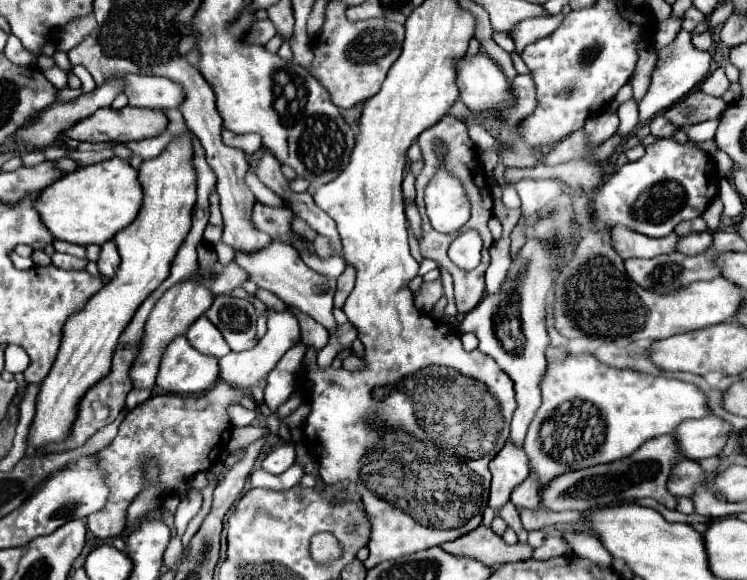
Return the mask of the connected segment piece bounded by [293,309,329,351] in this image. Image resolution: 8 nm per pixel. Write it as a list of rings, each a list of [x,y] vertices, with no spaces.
[[[293,309],[293,313],[297,315],[299,325],[301,325],[301,341],[303,341],[307,347],[311,347],[311,349],[321,351],[321,349],[327,345],[327,341],[329,341],[327,329],[325,329],[323,325],[319,325],[315,319],[305,317],[305,315],[303,315],[301,311],[297,311],[297,309]]]

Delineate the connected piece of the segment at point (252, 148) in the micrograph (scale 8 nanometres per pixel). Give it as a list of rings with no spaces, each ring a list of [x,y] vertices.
[[[223,129],[221,135],[223,135],[225,145],[243,149],[247,155],[253,155],[253,153],[261,147],[261,137],[259,137],[259,135],[253,135],[253,133],[247,133],[247,135],[235,135],[233,131]]]

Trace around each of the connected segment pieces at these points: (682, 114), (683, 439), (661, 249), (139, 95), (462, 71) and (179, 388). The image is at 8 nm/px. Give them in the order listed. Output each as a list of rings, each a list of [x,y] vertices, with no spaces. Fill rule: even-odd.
[[[695,91],[691,95],[687,95],[685,99],[677,101],[673,107],[669,107],[665,111],[665,117],[685,129],[685,127],[705,121],[705,119],[719,119],[725,105],[727,103],[723,103],[717,97],[709,97],[701,91]]]
[[[717,415],[685,421],[675,431],[679,439],[679,449],[687,459],[693,461],[719,455],[727,443],[729,433],[731,433],[731,423],[723,421]]]
[[[623,225],[613,227],[611,235],[613,235],[613,247],[623,259],[631,259],[631,257],[651,259],[651,257],[657,257],[663,253],[673,253],[673,251],[677,251],[677,241],[679,241],[677,235],[653,239],[653,237],[637,233],[629,227],[623,227]]]
[[[115,75],[125,79],[125,95],[131,107],[179,109],[185,99],[183,87],[167,77],[155,75]]]
[[[483,53],[457,59],[457,87],[471,113],[505,111],[509,107],[507,77],[499,65]]]
[[[177,337],[169,343],[157,385],[167,393],[203,393],[219,377],[219,359],[199,353],[191,347],[187,337]]]

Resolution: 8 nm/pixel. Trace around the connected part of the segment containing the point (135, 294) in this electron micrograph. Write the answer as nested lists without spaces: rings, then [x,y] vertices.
[[[173,143],[173,147],[163,151],[157,159],[143,161],[139,179],[145,199],[137,219],[115,237],[121,255],[117,273],[85,303],[81,311],[77,311],[77,315],[71,315],[63,327],[61,349],[53,369],[43,379],[37,393],[37,411],[29,429],[27,453],[47,447],[49,443],[61,443],[61,439],[65,441],[69,437],[79,413],[79,401],[93,383],[101,381],[111,371],[111,357],[119,343],[119,335],[151,291],[169,277],[171,261],[189,233],[193,199],[197,197],[193,163],[189,163],[189,147],[185,147],[185,143]]]

